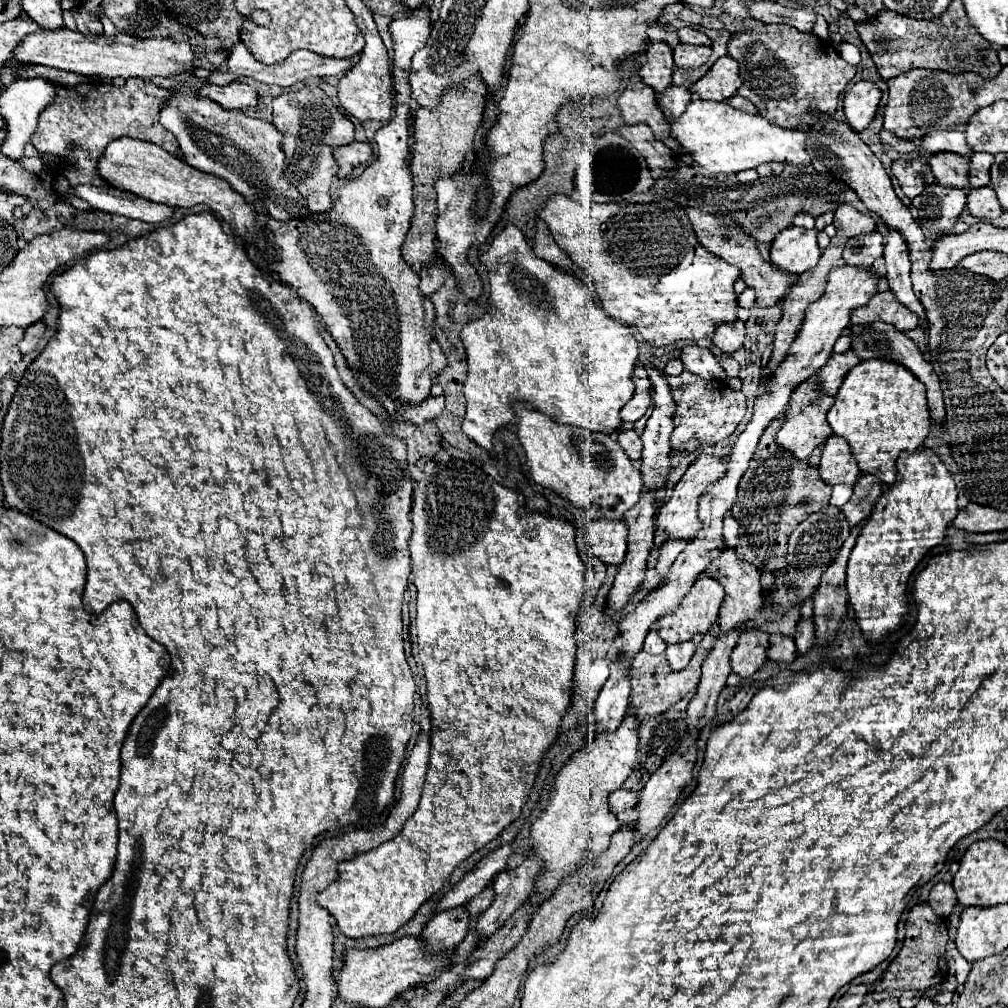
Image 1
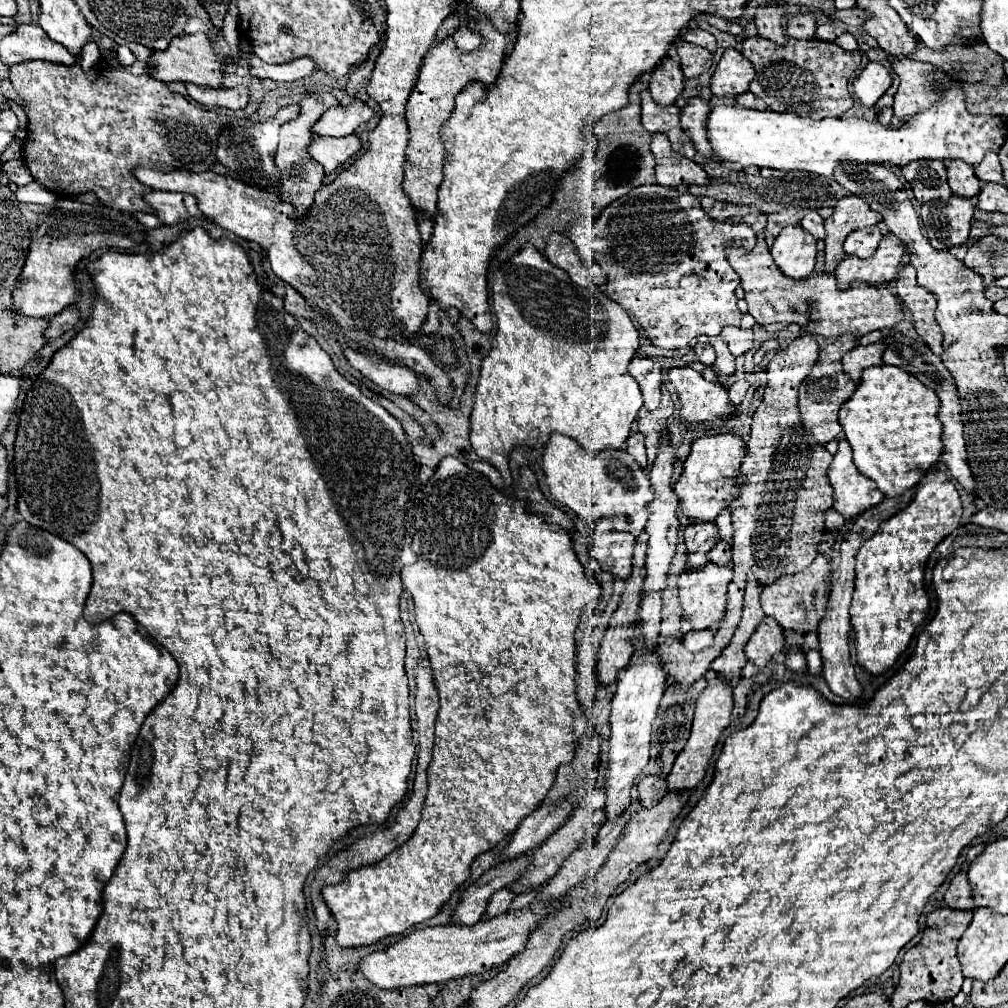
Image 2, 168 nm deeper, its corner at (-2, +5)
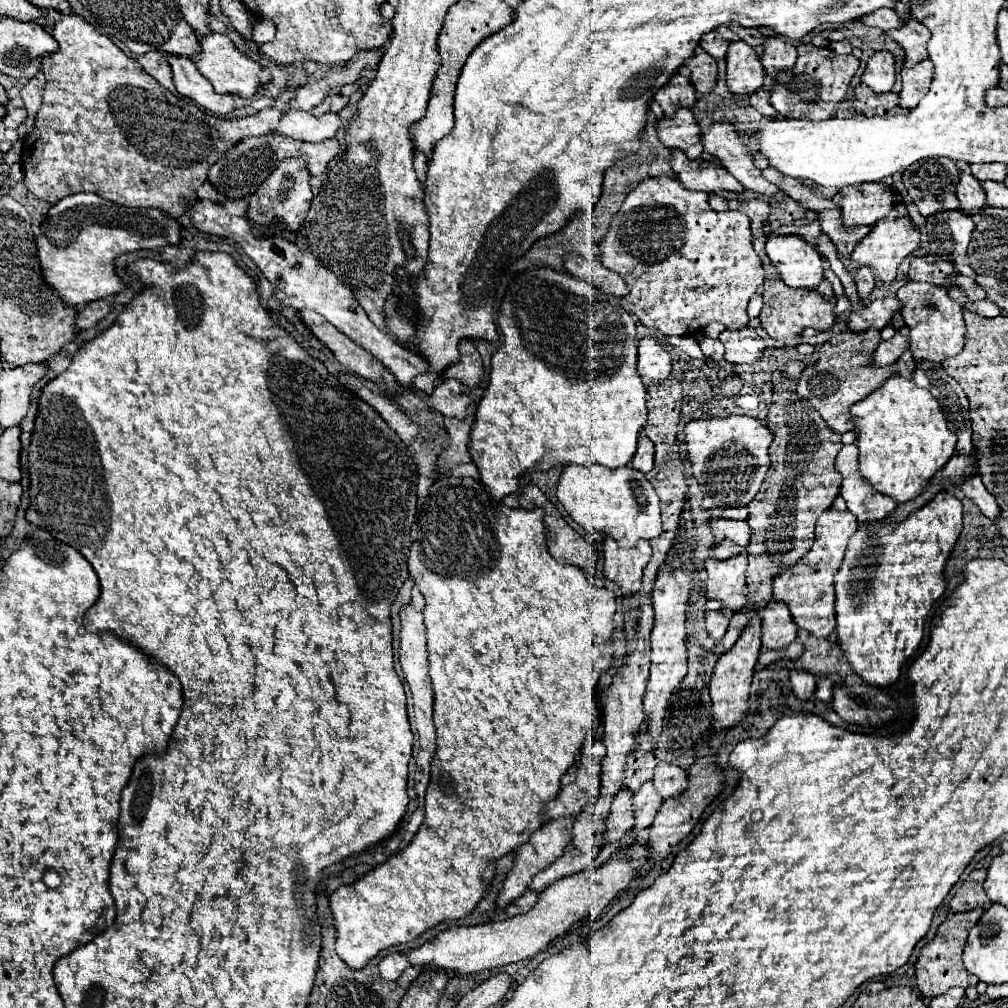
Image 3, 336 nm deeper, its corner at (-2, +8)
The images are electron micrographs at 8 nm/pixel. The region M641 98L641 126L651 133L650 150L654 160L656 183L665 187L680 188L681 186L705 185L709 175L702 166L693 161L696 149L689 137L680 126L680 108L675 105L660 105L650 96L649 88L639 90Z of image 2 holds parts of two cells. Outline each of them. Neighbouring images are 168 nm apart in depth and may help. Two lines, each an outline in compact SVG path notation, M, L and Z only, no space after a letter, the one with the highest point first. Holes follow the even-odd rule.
M649 88L639 90L641 98L641 126L649 133L660 133L668 136L672 149L678 154L692 159L696 149L680 126L680 108L675 105L660 105L650 96Z
M660 133L651 134L650 150L654 160L656 183L665 187L705 185L709 175L693 159L678 154L672 149L668 136Z

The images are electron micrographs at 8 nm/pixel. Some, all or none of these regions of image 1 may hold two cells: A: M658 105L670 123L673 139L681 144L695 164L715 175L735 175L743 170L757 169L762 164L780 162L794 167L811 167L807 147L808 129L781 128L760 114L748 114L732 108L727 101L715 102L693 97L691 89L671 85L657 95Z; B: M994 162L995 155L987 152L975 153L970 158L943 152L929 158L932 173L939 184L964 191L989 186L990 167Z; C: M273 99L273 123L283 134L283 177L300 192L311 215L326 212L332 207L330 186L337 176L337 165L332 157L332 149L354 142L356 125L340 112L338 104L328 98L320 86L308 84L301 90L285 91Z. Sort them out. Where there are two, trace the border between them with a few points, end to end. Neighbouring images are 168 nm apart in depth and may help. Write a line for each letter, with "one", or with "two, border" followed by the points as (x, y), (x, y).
A: two, border (693, 97), (687, 103), (685, 112), (678, 118), (669, 121)
B: two, border (969, 158), (968, 181), (971, 188)
C: one

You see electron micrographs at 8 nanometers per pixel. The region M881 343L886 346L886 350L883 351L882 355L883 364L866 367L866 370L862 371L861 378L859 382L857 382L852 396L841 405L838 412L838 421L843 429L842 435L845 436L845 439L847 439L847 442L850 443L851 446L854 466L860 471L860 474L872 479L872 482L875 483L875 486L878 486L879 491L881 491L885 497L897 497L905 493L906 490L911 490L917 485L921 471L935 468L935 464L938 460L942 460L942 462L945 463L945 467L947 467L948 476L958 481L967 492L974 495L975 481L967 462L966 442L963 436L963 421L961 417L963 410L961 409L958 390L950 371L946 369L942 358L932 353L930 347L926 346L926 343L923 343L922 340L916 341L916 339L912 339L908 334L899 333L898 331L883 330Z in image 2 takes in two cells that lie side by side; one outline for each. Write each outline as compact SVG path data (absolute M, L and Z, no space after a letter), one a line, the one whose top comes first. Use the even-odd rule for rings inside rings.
M883 330L881 343L886 346L886 350L883 351L882 355L883 364L895 365L907 371L907 373L914 375L915 379L920 380L938 395L940 405L937 411L937 418L942 423L943 442L941 460L947 467L948 476L958 481L967 492L974 495L975 481L967 462L966 442L963 436L963 421L961 417L963 410L961 409L958 390L950 371L946 369L942 358L932 353L926 343L923 343L922 340L916 341L916 339L912 339L908 334Z
M886 364L866 367L866 370L862 371L861 378L859 382L857 382L856 388L854 388L852 392L852 396L841 405L838 412L838 421L843 429L842 435L845 436L847 442L850 443L854 466L860 471L860 474L872 479L872 482L875 483L875 486L878 486L879 491L881 491L885 497L897 497L902 495L902 493L905 493L906 490L911 490L919 482L921 471L935 468L935 464L938 460L941 460L943 442L942 423L937 418L939 405L938 395L936 395L930 387L924 385L920 380L915 379L914 375L910 375L907 371L896 367L895 365Z

